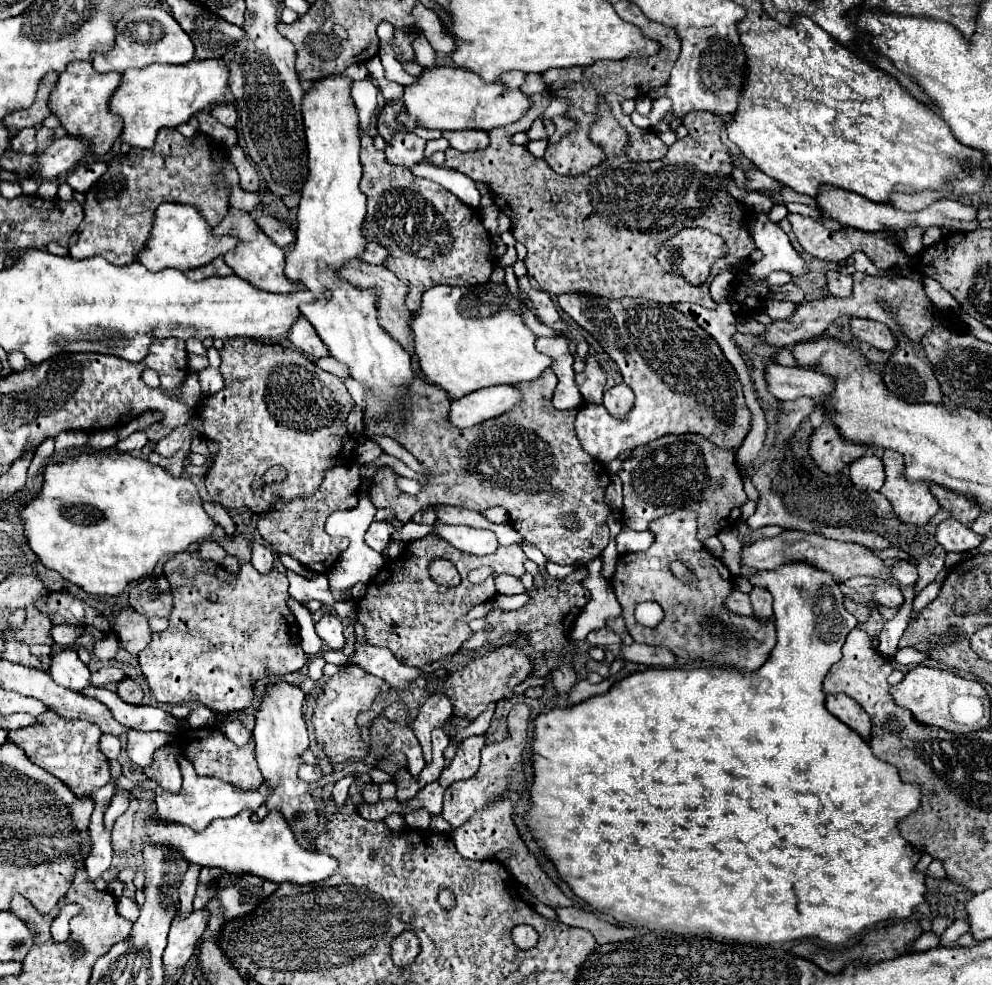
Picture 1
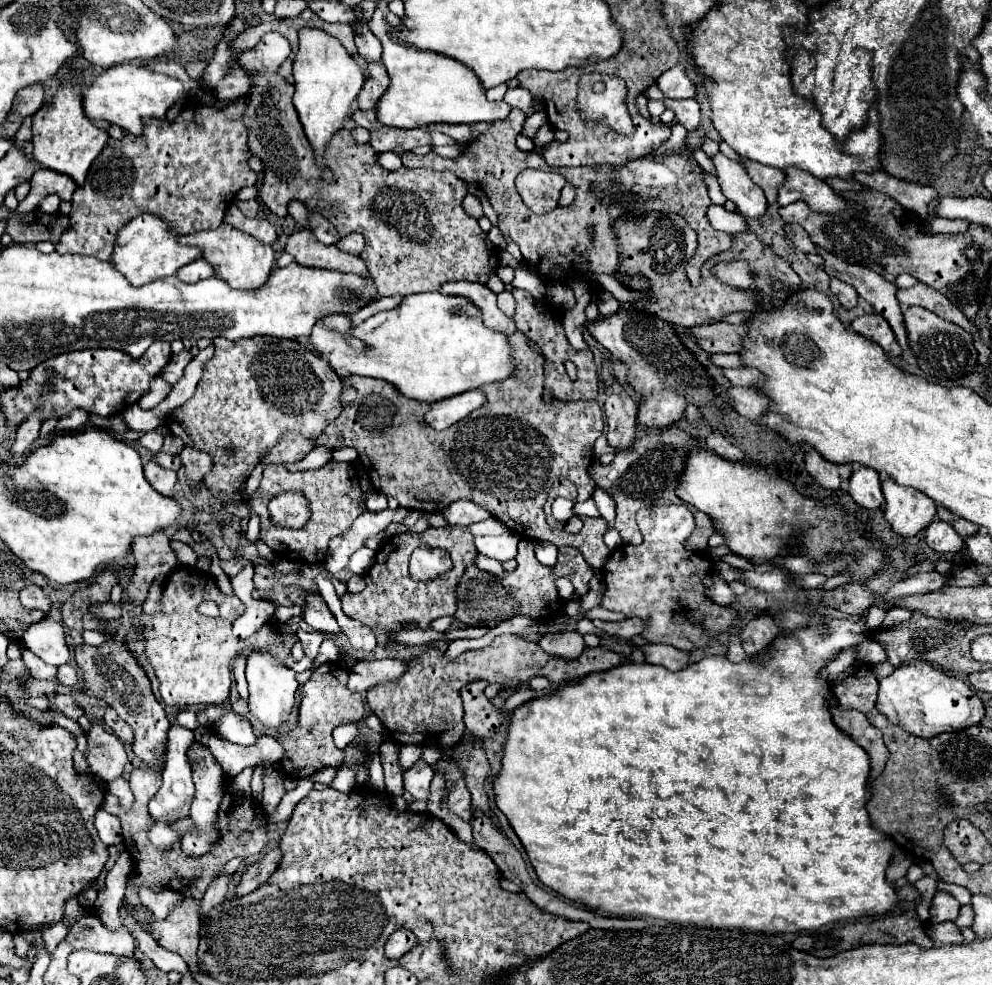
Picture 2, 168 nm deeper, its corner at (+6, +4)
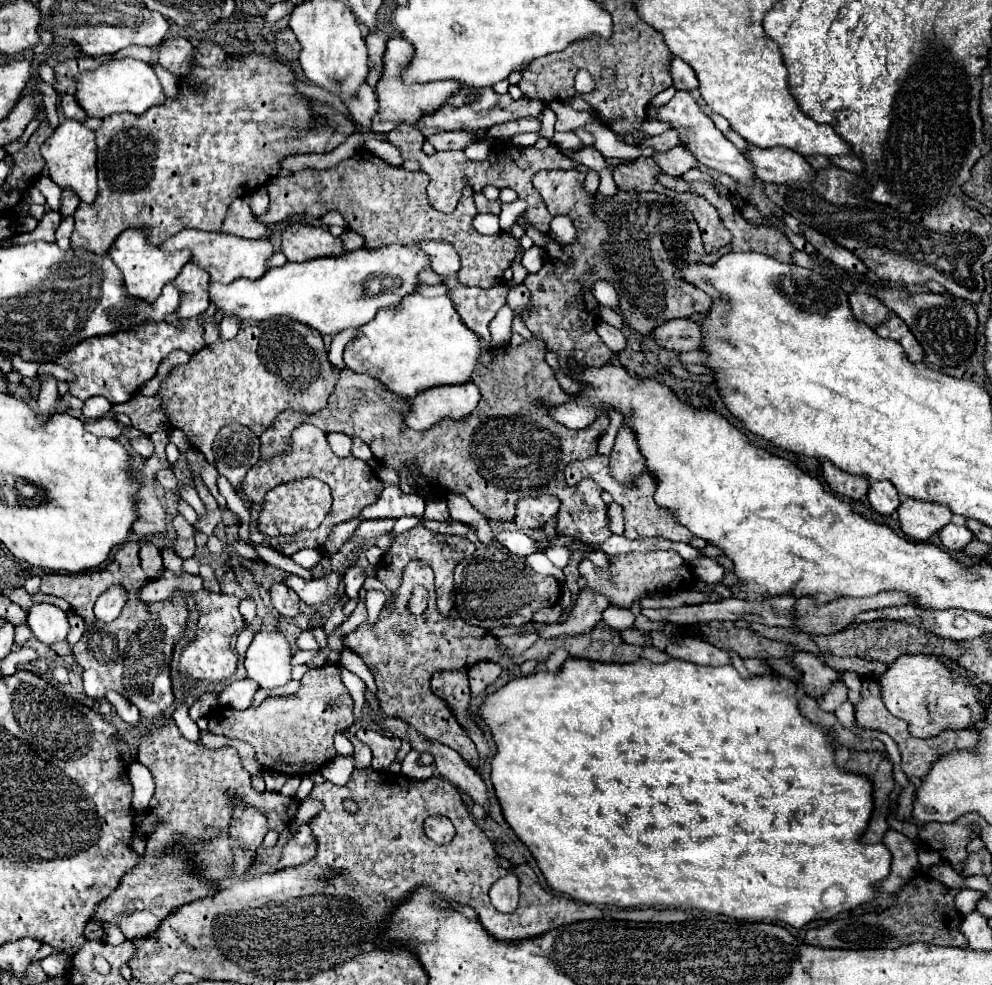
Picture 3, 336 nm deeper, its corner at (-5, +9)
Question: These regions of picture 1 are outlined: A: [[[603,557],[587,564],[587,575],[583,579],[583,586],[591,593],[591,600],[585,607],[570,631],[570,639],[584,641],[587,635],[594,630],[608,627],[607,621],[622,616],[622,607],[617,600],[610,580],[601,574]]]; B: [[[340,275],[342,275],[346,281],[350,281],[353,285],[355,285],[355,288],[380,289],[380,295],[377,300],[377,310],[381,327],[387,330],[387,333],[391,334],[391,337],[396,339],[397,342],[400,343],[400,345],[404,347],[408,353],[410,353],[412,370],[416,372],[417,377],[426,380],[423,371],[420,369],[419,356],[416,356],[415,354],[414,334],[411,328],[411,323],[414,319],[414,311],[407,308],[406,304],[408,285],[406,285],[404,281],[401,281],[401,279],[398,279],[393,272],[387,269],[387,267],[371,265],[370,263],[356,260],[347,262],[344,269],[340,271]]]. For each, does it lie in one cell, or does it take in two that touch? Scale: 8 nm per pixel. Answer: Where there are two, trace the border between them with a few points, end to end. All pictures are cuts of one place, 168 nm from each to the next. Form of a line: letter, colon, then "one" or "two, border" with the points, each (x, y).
A: one
B: one

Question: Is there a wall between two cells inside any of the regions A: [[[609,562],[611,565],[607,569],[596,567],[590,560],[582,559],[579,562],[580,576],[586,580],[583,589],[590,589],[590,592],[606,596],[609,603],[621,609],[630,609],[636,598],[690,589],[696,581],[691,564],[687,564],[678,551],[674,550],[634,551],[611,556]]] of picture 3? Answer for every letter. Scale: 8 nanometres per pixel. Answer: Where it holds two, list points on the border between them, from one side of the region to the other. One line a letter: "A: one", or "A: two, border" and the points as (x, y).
A: one

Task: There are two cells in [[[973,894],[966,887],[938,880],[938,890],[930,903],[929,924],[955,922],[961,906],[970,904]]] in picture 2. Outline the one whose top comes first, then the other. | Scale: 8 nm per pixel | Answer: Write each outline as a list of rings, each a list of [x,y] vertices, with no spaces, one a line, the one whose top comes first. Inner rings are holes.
[[[938,880],[938,891],[947,891],[951,893],[951,895],[959,901],[961,906],[970,904],[973,897],[971,891],[968,891],[966,887],[948,884],[941,880]]]
[[[938,890],[930,906],[931,917],[929,924],[955,922],[961,909],[961,904],[951,893]]]

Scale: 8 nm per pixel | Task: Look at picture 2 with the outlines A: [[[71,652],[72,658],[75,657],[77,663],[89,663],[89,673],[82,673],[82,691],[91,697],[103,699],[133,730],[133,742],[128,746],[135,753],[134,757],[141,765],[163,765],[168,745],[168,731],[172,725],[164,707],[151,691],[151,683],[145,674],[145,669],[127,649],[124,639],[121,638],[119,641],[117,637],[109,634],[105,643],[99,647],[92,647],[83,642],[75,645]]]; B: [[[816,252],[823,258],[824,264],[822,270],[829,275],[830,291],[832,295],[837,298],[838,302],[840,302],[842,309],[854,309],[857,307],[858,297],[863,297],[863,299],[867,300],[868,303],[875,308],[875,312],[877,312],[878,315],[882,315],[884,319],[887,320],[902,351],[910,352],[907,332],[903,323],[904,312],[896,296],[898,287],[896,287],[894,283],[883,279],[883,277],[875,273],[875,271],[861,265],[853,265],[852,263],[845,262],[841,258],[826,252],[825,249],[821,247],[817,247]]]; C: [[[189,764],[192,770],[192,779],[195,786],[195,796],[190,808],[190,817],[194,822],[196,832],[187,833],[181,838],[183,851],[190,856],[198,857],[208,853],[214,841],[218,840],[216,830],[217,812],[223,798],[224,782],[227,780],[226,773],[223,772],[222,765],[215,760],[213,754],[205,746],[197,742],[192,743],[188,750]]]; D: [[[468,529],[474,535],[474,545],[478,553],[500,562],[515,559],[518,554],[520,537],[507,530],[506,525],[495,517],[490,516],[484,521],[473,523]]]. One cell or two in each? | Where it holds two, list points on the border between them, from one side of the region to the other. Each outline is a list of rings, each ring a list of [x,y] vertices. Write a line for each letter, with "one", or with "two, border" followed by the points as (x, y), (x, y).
A: one
B: two, border (830, 278), (838, 278), (846, 282), (859, 295)
C: one
D: two, border (507, 530), (498, 535), (474, 536)

